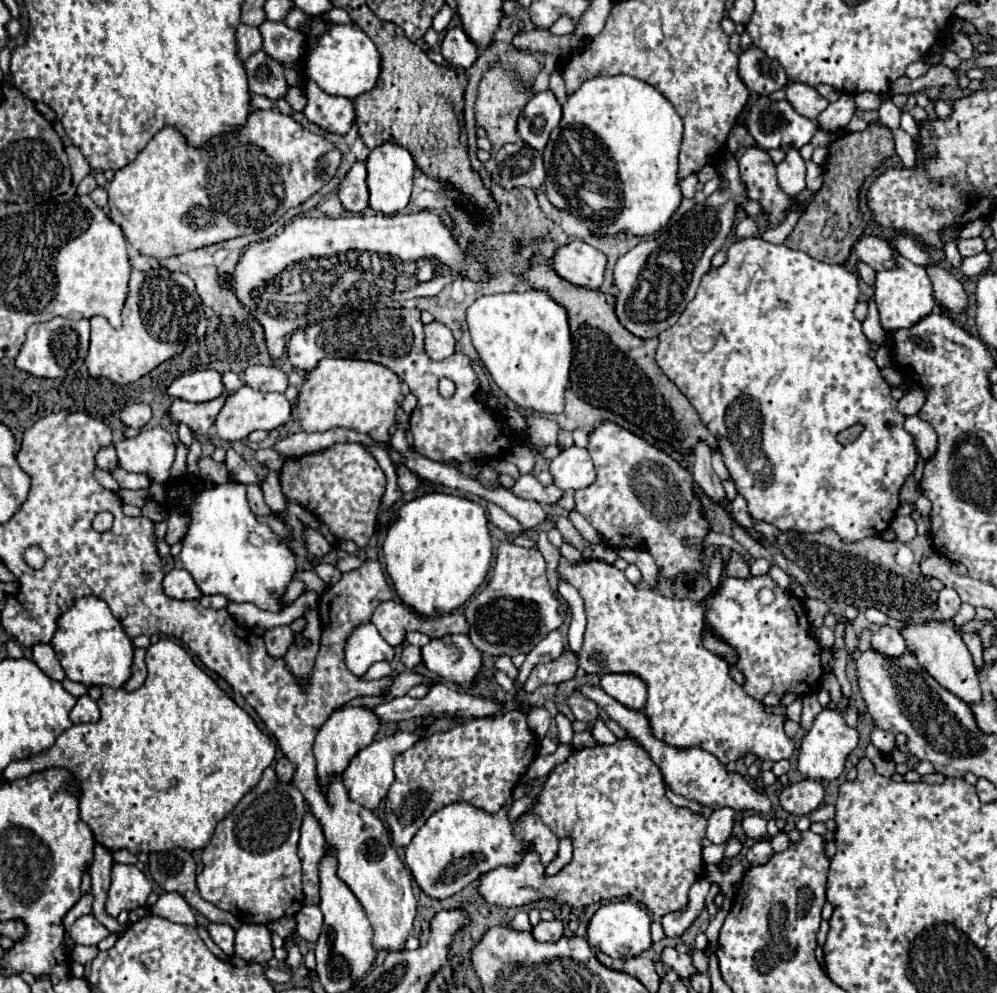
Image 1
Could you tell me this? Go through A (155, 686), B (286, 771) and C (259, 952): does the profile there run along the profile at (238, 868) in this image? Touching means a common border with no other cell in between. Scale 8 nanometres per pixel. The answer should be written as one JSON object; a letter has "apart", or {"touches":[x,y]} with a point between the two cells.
{"A":{"touches":[236,805]},"B":{"touches":[276,776]},"C":{"touches":[254,923]}}

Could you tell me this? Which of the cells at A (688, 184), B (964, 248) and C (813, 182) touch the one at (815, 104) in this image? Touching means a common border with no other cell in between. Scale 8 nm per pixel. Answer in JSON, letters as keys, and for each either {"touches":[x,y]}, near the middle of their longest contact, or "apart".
{"A":"apart","B":"apart","C":"apart"}

